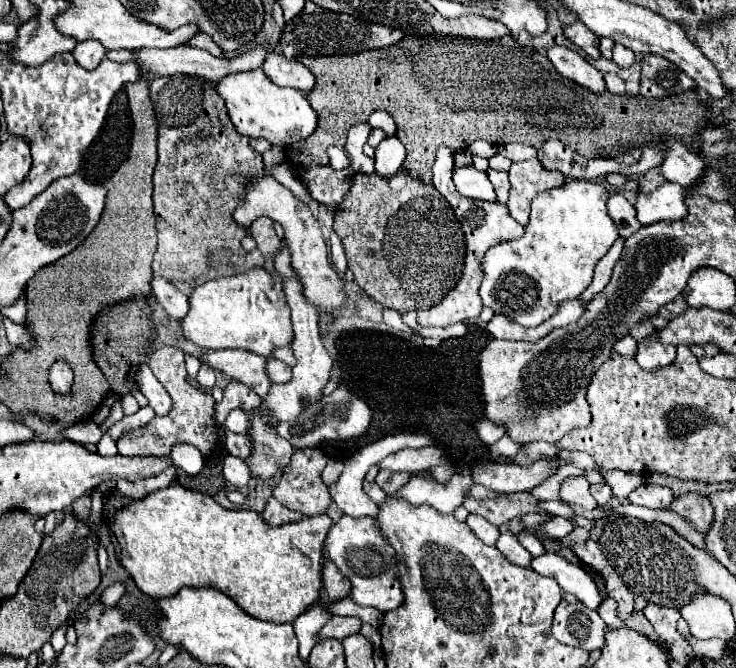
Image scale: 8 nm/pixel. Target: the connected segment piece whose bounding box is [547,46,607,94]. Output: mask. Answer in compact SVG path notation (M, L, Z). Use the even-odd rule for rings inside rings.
M553 46L547 50L547 56L563 78L577 82L579 86L587 88L593 94L607 92L603 72L599 72L595 66L591 66L587 60L583 60L577 52L573 52L565 46Z

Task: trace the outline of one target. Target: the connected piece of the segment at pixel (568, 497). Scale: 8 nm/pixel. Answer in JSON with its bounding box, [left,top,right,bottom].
[559,476,597,510]

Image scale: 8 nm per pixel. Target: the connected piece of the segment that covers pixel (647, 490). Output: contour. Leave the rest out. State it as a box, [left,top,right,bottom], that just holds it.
[629,484,673,508]

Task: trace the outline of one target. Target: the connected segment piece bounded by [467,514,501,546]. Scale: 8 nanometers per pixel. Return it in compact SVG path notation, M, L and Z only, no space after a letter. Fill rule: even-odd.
M469 514L467 516L467 524L469 528L475 532L475 536L479 540L483 540L487 546L495 546L497 540L499 540L499 528L497 526L491 526L491 522L487 522L483 516L475 516L475 514Z

